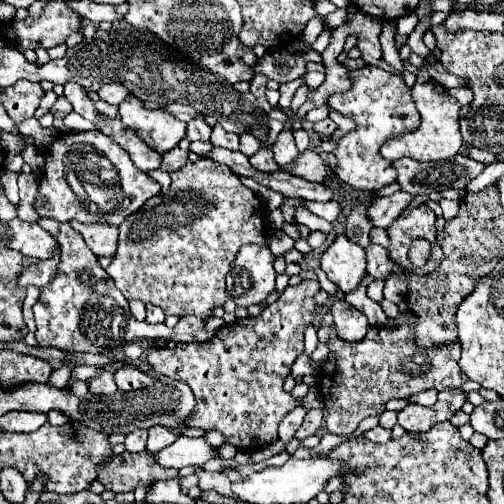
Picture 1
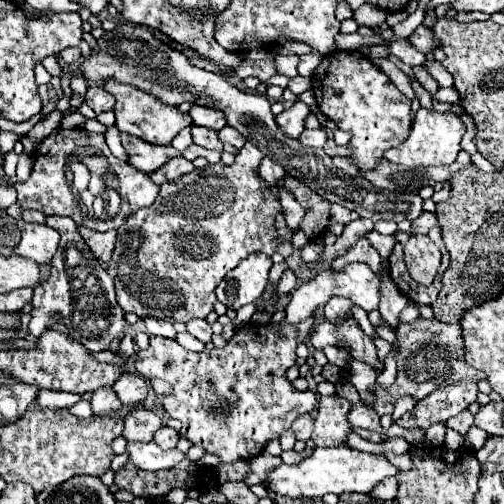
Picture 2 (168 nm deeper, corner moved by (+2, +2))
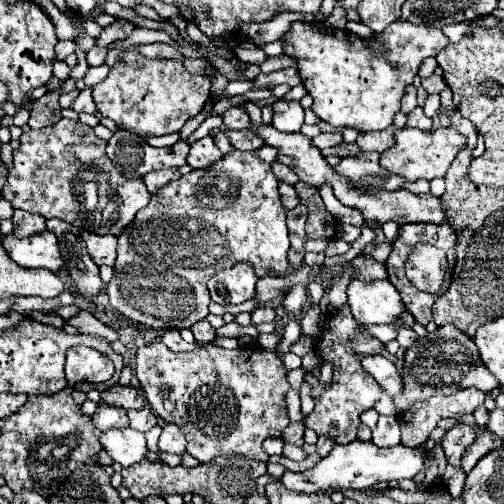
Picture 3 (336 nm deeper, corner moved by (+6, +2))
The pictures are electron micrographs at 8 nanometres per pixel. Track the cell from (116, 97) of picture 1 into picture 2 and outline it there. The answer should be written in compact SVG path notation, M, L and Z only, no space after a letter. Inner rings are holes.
M91 86L87 90L87 104L95 110L95 114L107 112L113 108L113 94L105 94L105 90L101 90L101 86Z

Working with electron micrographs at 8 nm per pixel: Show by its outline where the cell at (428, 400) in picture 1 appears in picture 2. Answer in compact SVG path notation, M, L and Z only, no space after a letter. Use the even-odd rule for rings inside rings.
M403 396L401 400L397 400L397 406L393 410L393 423L396 423L397 418L400 418L401 414L409 412L415 404L417 404L417 398L409 398L409 396Z

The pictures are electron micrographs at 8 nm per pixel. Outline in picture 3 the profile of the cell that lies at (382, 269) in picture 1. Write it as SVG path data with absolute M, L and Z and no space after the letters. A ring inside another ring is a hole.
M401 326L399 328L399 336L397 336L397 342L401 344L401 348L409 348L409 346L413 346L413 342L417 340L417 334L411 330L411 328L407 328L407 326Z

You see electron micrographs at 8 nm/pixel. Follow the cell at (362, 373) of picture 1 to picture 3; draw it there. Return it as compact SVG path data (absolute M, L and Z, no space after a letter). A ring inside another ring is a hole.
M441 326L427 338L417 338L417 342L405 354L405 366L401 370L405 390L393 402L397 412L405 412L413 402L431 398L435 394L455 394L463 388L479 388L481 392L491 392L497 388L497 378L485 368L481 356L477 354L475 342L461 334L455 326Z

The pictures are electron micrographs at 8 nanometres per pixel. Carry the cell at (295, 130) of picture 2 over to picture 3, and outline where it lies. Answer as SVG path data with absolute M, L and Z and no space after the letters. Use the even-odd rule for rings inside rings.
M275 100L273 102L273 122L275 128L283 132L299 132L303 126L303 108L295 100Z

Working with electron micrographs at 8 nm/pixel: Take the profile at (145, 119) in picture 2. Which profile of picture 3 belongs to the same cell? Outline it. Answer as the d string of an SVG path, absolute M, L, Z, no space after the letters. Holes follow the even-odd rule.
M127 50L127 52L123 52L121 56L119 56L119 60L115 62L115 66L109 70L109 76L101 82L101 84L97 84L95 88L93 88L93 100L95 100L95 104L97 104L97 110L101 112L101 116L107 116L107 118L111 118L117 126L123 126L123 128L127 128L129 132L135 132L135 134L139 134L139 136L163 136L163 134L171 134L171 132L179 132L181 128L183 128L183 124L191 118L191 116L197 116L201 110L203 110L203 106L205 106L205 102L209 100L209 96L211 96L211 80L209 80L209 76L201 76L201 74L191 74L185 66L183 66L183 62L181 60L167 60L167 58L145 58L145 56L141 56L139 52L135 52L135 50Z

